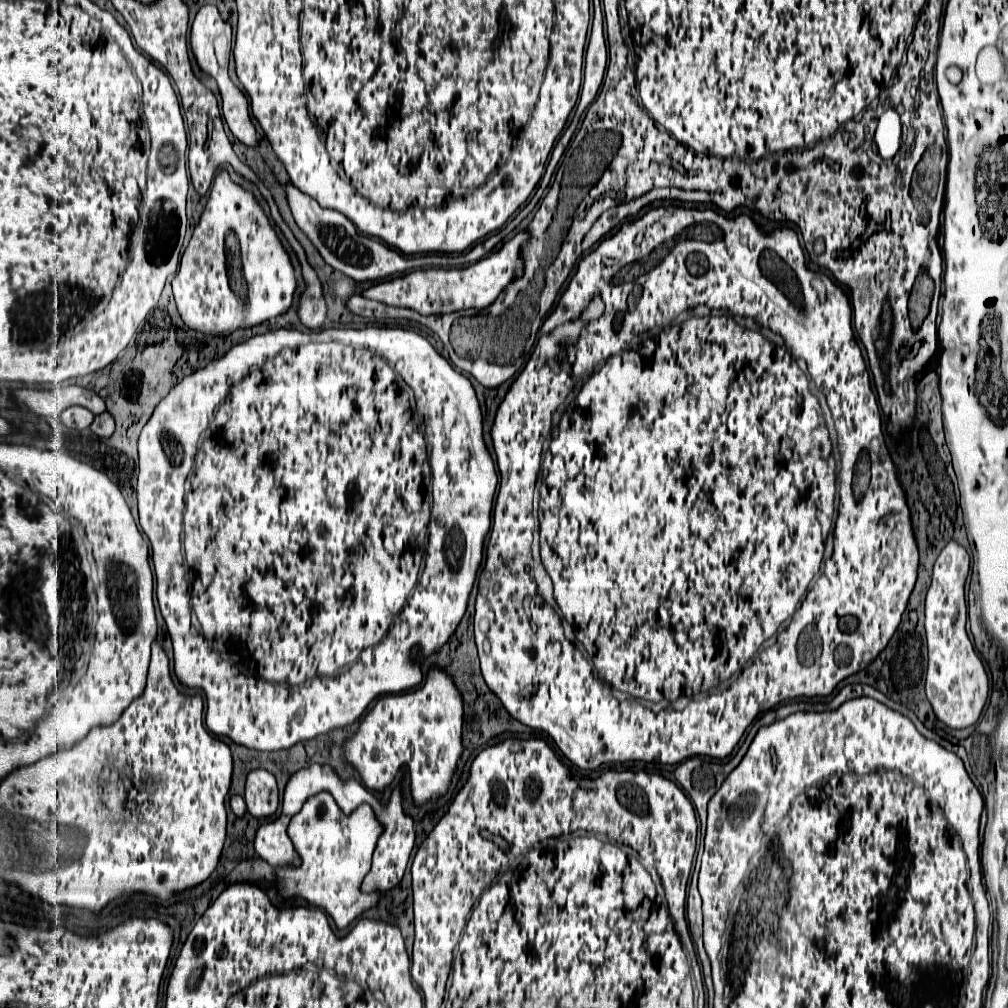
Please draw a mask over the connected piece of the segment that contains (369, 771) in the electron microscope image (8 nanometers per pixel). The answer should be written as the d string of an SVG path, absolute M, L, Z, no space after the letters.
M432 670L422 688L408 694L384 696L365 715L358 734L344 748L344 758L356 766L368 788L382 790L396 774L406 770L414 802L422 804L446 792L462 754L462 696L444 672Z

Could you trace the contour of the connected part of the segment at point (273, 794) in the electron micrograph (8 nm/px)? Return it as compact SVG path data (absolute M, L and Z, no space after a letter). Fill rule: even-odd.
M252 770L246 778L246 806L256 818L272 816L278 808L278 786L268 770Z

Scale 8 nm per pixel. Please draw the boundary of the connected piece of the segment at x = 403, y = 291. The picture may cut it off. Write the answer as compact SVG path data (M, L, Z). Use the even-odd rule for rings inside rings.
M528 230L518 232L514 238L504 242L504 246L490 256L478 260L466 268L427 268L412 270L410 274L378 282L368 290L362 290L360 296L378 300L388 306L412 308L420 314L442 314L442 312L458 312L466 308L484 310L488 308L512 282L514 278L522 278L524 274L524 244L530 240Z

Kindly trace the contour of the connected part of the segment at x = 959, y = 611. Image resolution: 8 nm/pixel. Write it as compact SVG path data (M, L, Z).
M950 540L934 564L932 584L926 594L926 696L934 708L936 718L954 730L962 730L978 722L990 692L990 682L982 659L974 652L974 646L966 634L964 582L969 574L970 564L968 551L958 542Z

